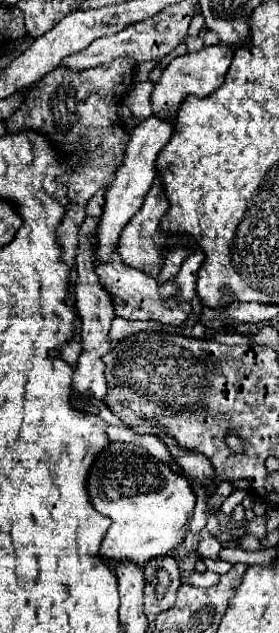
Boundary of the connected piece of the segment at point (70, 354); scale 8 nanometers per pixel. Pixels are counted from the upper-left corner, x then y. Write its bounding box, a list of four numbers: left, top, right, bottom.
[61,336,81,362]

